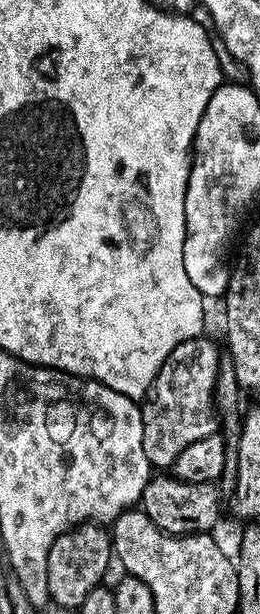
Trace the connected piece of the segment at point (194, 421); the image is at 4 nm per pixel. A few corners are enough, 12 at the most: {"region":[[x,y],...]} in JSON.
{"region":[[192,338],[140,403],[150,467],[219,430],[223,354]]}

